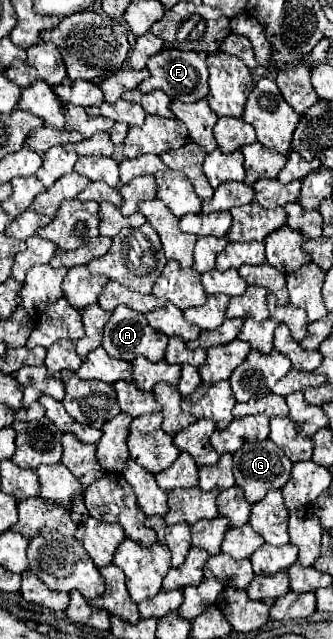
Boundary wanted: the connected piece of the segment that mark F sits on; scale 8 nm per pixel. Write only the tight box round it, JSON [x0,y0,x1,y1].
[140,49,208,103]

